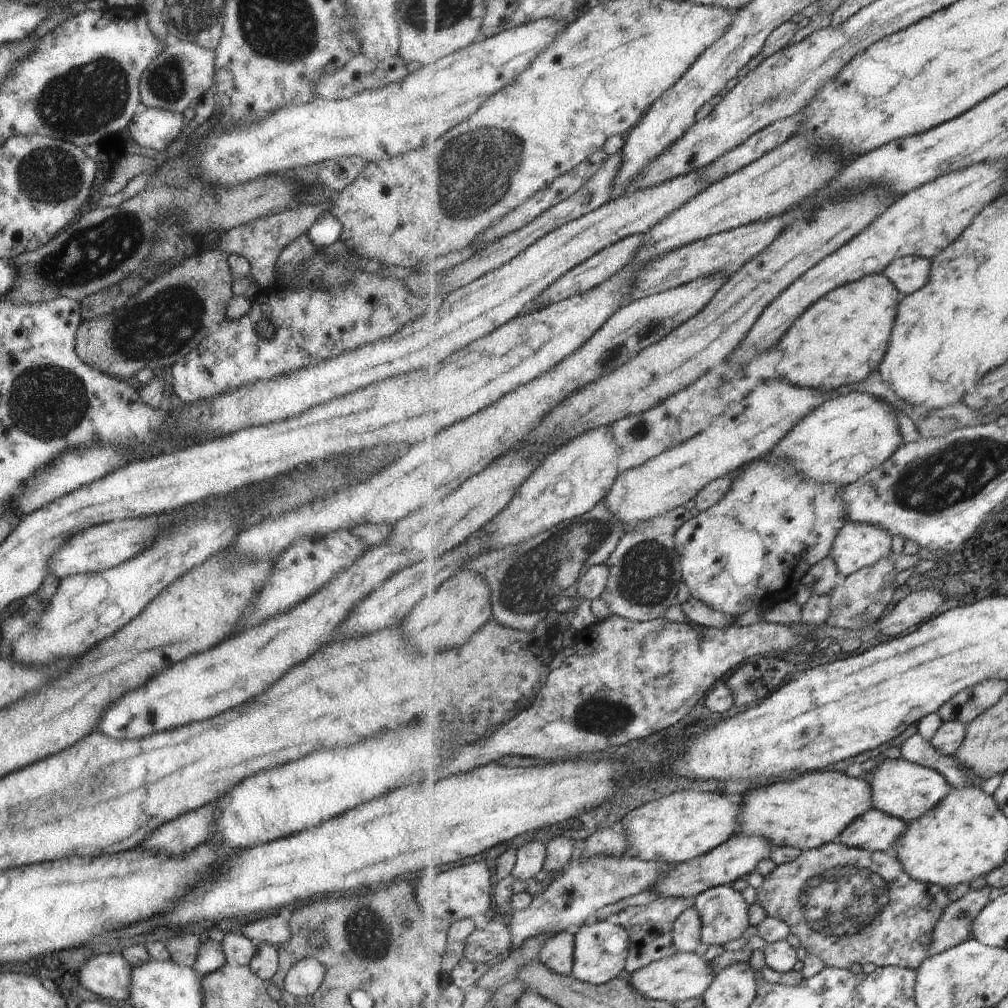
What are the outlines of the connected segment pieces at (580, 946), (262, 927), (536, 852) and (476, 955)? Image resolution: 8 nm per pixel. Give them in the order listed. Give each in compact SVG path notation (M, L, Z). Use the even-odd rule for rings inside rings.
M591 920L585 923L574 934L575 952L572 976L594 985L604 985L625 970L631 952L630 936L627 930L611 920Z
M287 904L283 908L279 908L277 914L271 914L267 918L259 918L253 922L243 922L240 933L255 943L265 943L277 946L285 943L290 935L288 925L289 914L293 912L293 908Z
M528 842L518 849L518 861L512 876L519 880L538 880L544 872L548 857L546 844L543 842Z
M490 921L483 928L476 928L467 939L460 957L472 963L487 965L500 958L512 946L512 932L508 925Z

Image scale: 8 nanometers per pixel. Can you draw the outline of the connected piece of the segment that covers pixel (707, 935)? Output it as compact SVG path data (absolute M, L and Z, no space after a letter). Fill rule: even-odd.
M731 885L705 891L694 898L694 907L700 912L701 938L707 945L722 945L738 938L749 925L749 904Z

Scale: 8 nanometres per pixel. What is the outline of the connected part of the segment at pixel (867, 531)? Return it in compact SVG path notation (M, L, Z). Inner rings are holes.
M847 521L835 539L832 559L845 577L892 556L893 534L882 526Z

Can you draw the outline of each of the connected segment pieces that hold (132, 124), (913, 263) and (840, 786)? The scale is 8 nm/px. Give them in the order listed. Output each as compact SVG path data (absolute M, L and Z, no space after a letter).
M141 108L136 112L133 118L129 120L123 135L129 135L140 148L163 151L177 136L179 136L181 128L183 128L185 124L186 121L181 113L163 111L155 108Z
M908 256L893 260L882 272L905 296L921 290L930 280L932 259Z
M841 771L799 774L796 779L748 791L743 798L744 812L735 835L765 837L776 847L793 847L800 851L833 842L853 820L874 808L871 784Z

